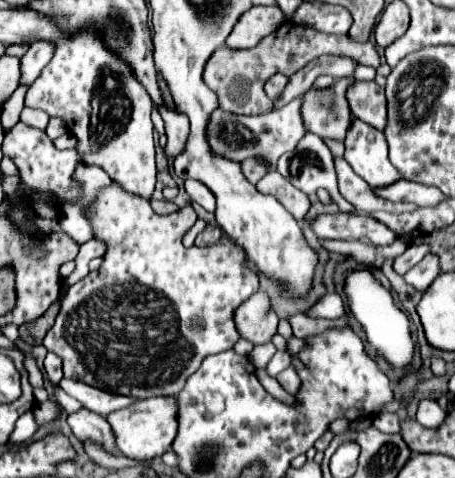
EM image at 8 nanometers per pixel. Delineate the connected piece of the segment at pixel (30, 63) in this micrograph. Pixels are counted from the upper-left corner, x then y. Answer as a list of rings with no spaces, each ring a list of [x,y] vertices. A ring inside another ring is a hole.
[[[36,42],[30,44],[28,52],[20,58],[20,84],[30,86],[42,72],[44,64],[52,58],[52,44]]]

